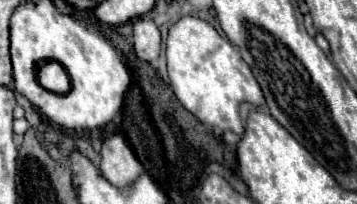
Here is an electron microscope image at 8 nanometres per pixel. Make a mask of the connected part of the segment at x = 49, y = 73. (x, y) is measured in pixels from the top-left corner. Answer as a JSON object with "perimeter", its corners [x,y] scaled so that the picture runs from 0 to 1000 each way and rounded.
{"perimeter":[[[129,304],[106,343],[106,402],[123,431],[196,431],[196,382],[162,304]]]}

